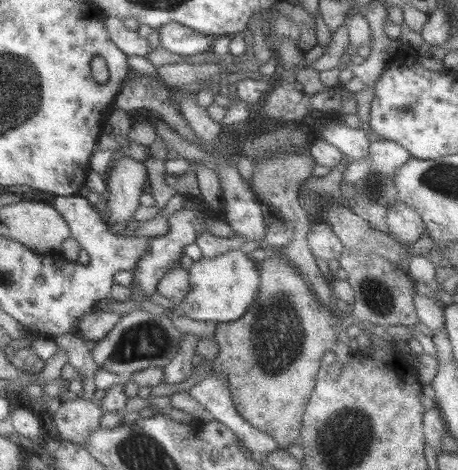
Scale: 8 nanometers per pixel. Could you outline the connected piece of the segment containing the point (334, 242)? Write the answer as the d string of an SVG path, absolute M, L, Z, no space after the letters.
M314 221L309 241L315 255L324 260L337 259L343 255L346 245L336 234L334 225L328 221Z

